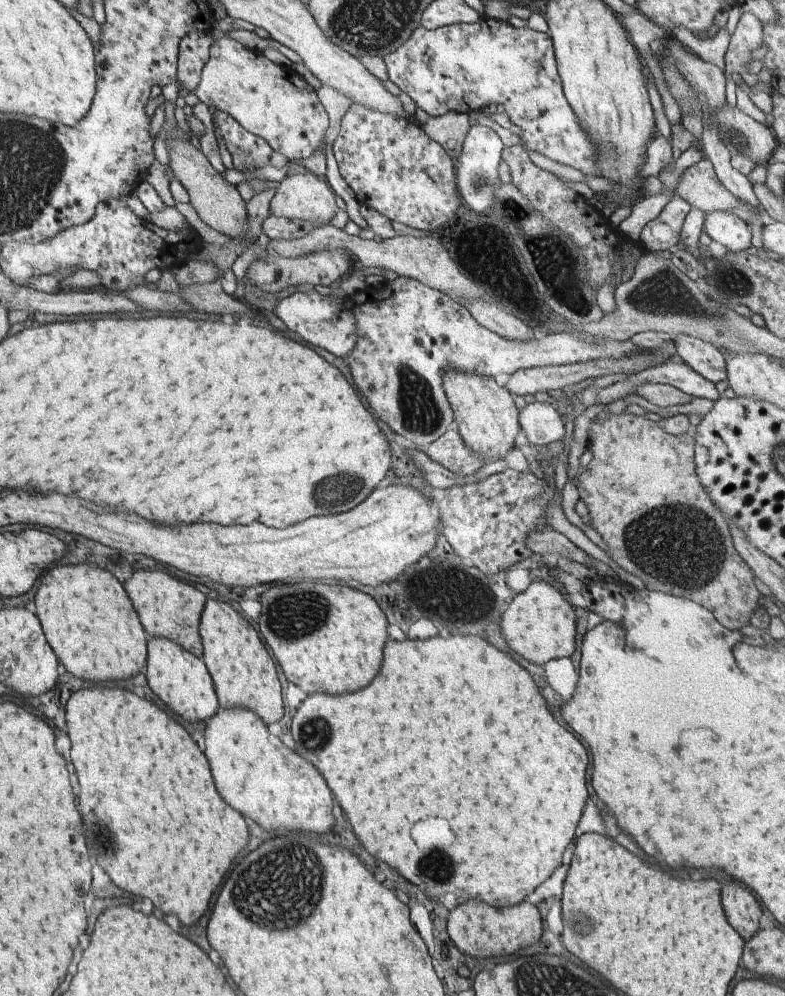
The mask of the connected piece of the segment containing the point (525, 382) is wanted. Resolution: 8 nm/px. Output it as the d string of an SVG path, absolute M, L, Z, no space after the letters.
M582 363L571 365L550 365L547 367L534 367L531 369L516 371L509 375L504 388L510 393L524 396L537 392L558 390L570 384L578 384L586 380L582 378Z

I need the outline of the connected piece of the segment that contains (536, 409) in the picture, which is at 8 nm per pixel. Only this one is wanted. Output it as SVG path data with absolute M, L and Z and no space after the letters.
M544 401L527 404L519 411L519 423L529 442L528 449L564 439L565 423L560 416L550 403Z

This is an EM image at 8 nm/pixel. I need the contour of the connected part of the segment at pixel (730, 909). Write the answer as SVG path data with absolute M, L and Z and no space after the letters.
M726 882L721 890L727 921L745 942L750 940L760 930L760 904L740 882Z

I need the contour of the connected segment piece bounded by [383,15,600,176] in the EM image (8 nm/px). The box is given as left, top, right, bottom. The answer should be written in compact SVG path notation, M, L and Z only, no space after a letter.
M482 15L475 23L456 23L434 30L418 26L398 50L386 55L383 60L389 79L430 117L440 117L450 111L470 114L490 104L503 104L512 124L521 130L520 140L524 148L581 170L584 175L600 176L596 164L597 148L581 127L578 115L564 94L553 40L548 33L533 31L528 26L517 29L509 22Z

